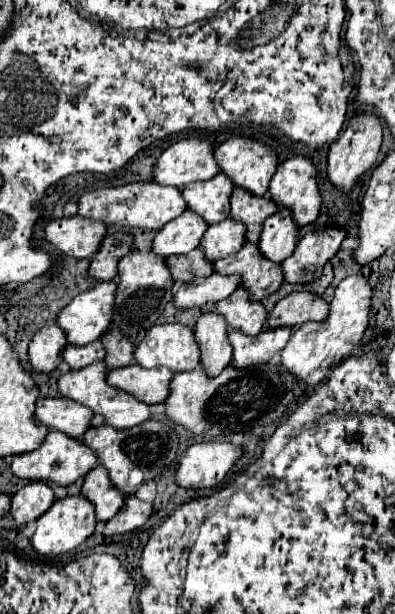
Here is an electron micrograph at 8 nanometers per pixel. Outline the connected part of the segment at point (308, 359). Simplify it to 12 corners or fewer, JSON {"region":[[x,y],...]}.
{"region":[[335,288],[331,314],[299,326],[281,364],[317,386],[361,342],[373,288]]}

